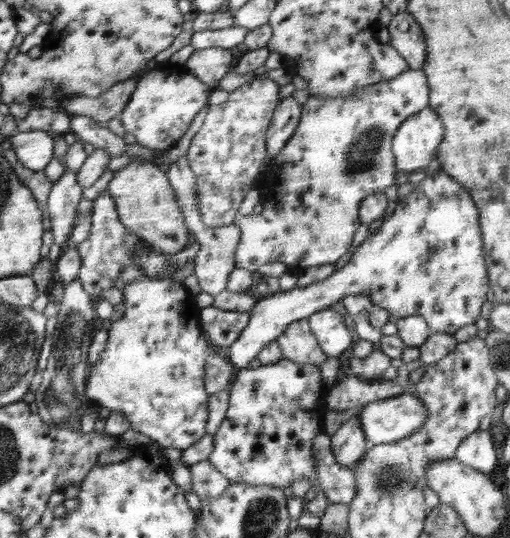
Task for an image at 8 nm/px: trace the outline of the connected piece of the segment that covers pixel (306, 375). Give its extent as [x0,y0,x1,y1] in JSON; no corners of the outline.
[207,358,331,518]

